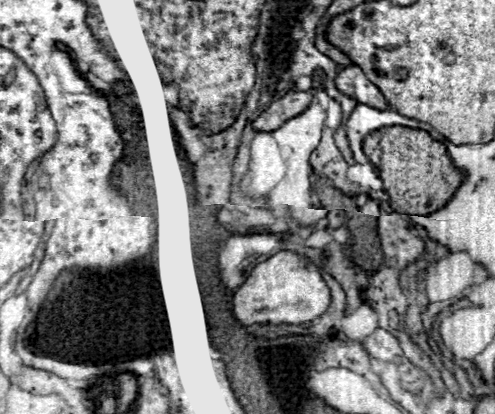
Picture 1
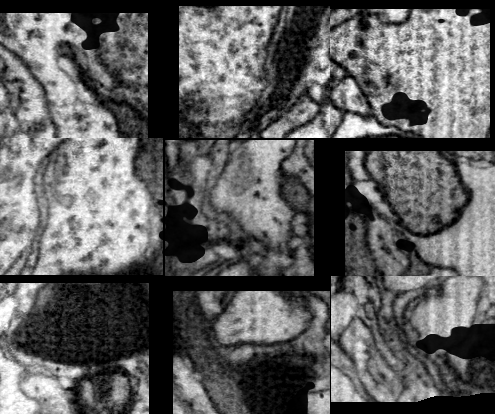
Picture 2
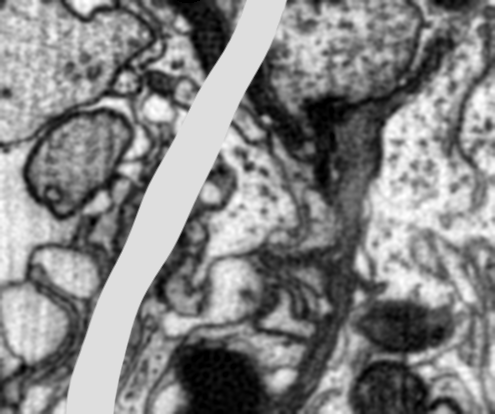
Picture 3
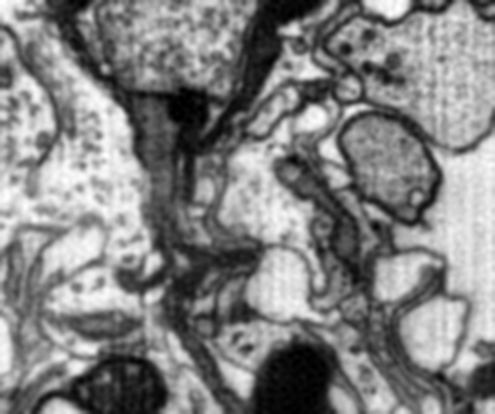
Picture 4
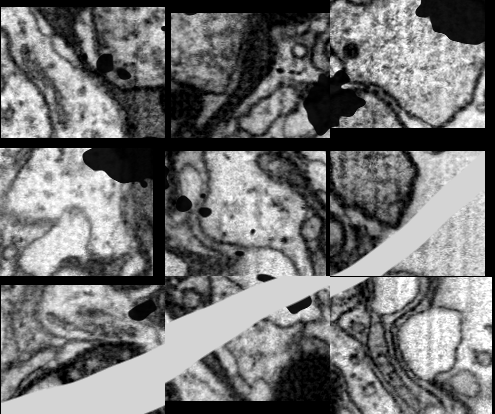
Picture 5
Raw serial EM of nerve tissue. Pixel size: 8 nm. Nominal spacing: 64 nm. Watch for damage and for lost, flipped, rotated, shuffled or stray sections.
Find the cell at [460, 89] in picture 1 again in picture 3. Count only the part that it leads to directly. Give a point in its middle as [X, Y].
[32, 63]

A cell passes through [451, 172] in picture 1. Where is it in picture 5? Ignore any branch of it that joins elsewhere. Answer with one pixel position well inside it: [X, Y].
[369, 166]

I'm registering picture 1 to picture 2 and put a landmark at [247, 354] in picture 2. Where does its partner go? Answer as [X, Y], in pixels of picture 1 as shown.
[263, 335]

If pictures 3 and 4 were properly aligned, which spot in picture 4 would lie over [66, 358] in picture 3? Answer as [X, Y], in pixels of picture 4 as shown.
[402, 366]

